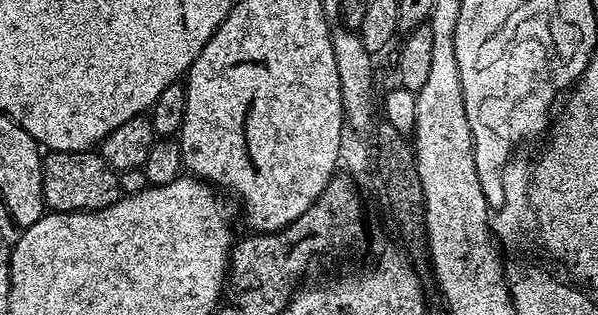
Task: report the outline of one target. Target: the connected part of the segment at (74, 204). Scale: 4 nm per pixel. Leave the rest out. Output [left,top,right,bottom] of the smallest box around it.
[42,152,120,213]

